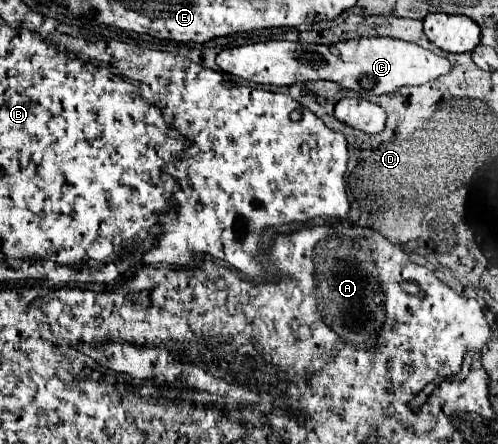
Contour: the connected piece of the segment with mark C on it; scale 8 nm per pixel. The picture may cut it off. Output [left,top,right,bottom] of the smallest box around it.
[217,37,453,95]

